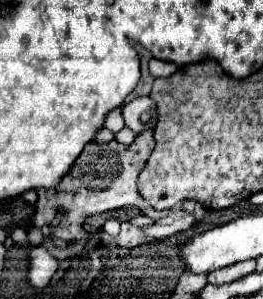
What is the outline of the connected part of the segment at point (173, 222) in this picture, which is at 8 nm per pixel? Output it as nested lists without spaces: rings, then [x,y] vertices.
[[[170,211],[164,219],[156,221],[154,225],[146,227],[144,231],[146,231],[146,235],[160,239],[160,237],[170,237],[178,231],[186,231],[190,227],[196,227],[198,223],[200,223],[200,219],[196,219],[194,215],[190,215],[186,211]]]

